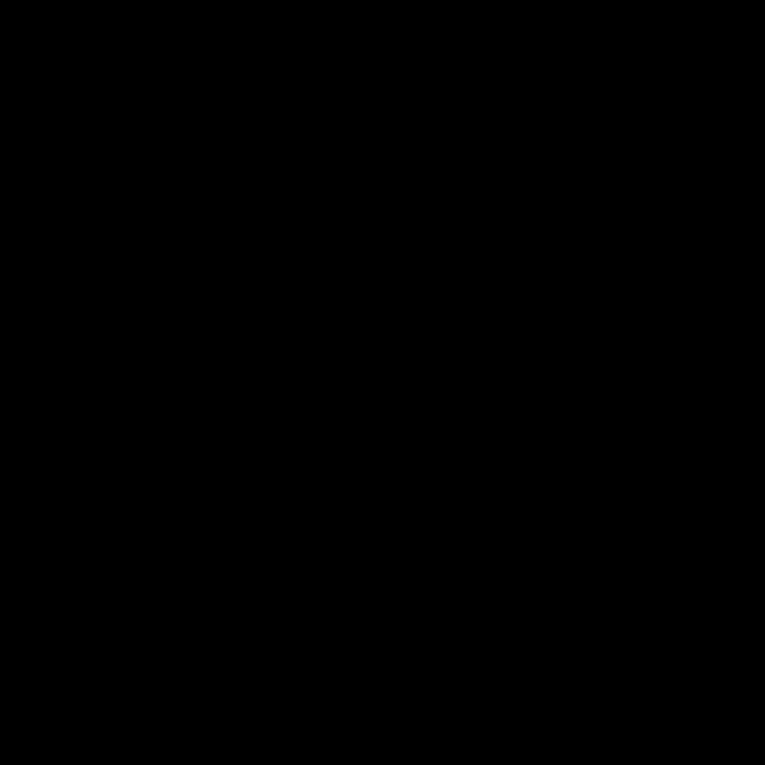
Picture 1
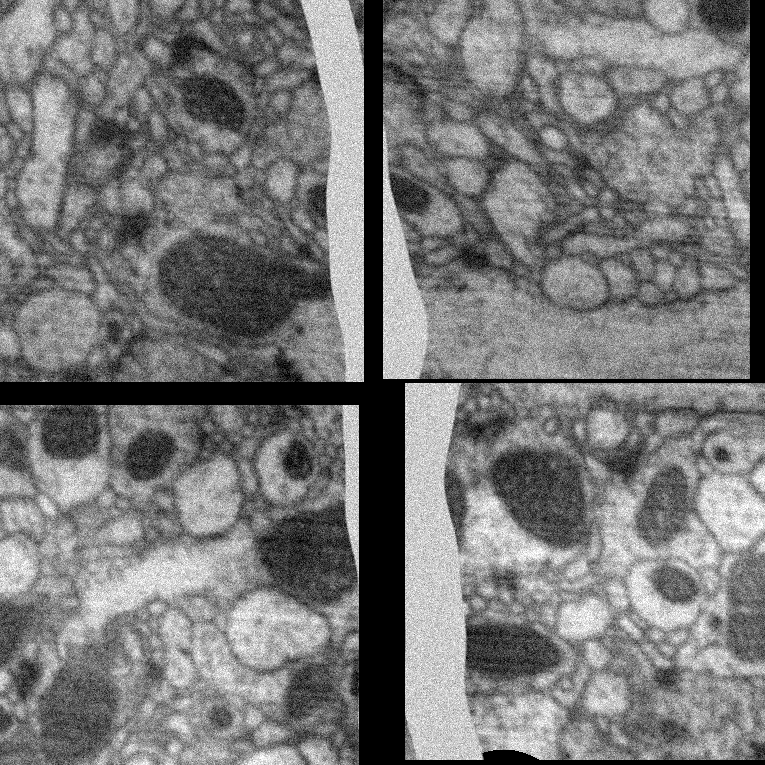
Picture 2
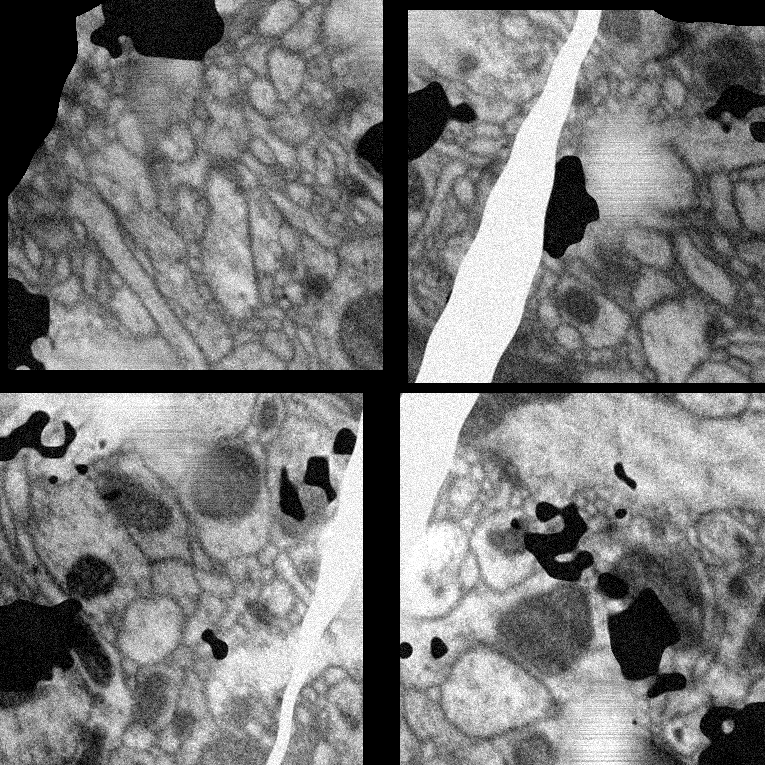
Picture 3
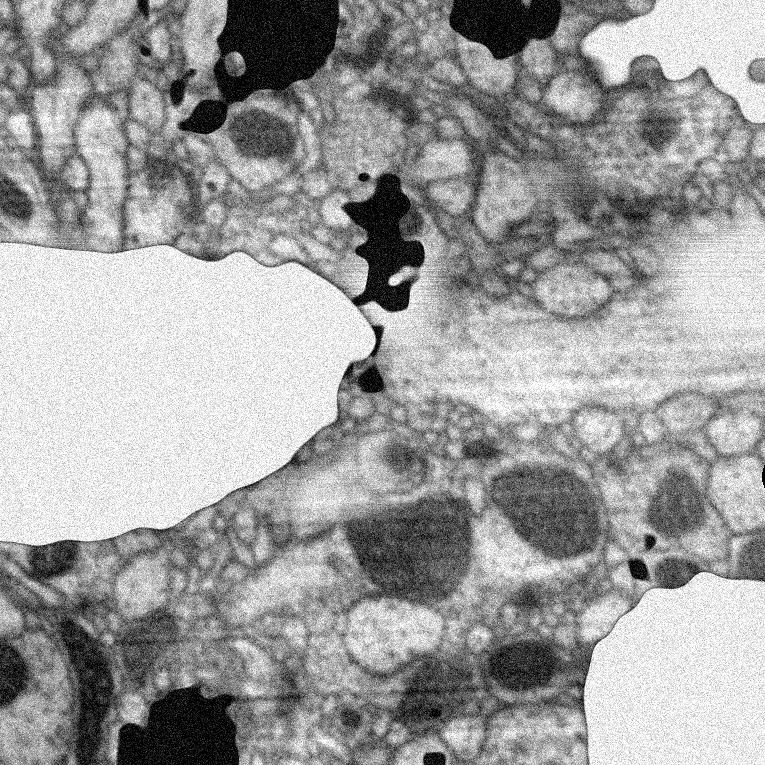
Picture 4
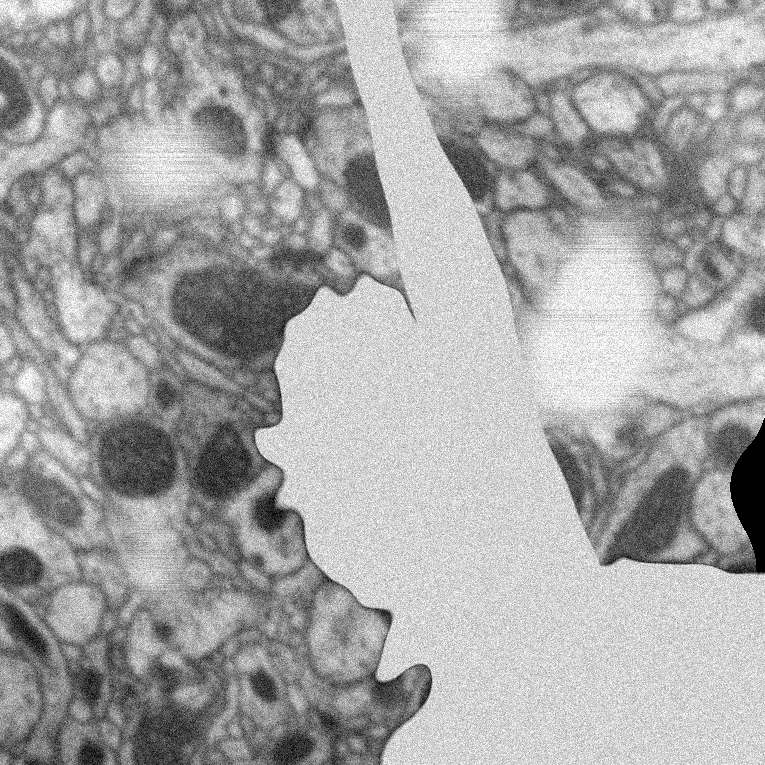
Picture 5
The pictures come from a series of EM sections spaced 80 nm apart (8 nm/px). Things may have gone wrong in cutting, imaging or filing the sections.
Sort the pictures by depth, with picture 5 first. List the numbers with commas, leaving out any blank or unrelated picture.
5, 3, 2, 4

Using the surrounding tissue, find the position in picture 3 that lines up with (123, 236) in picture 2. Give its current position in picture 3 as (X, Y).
(310, 299)

